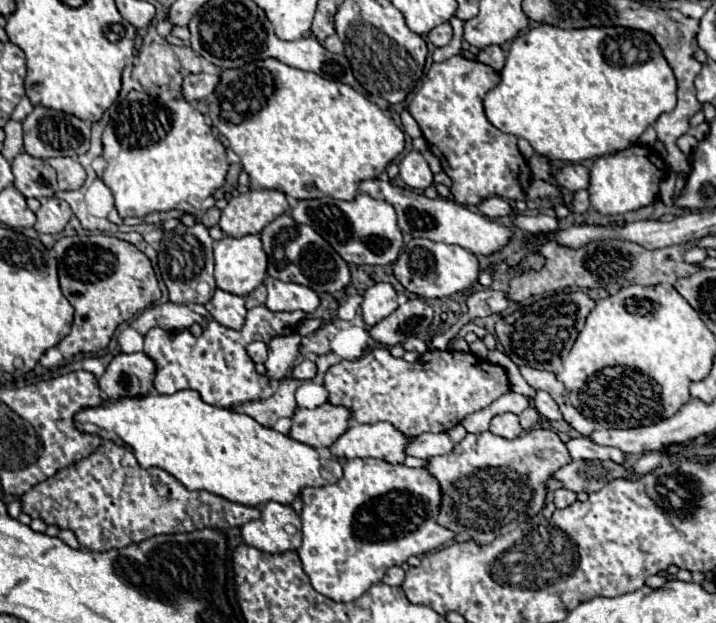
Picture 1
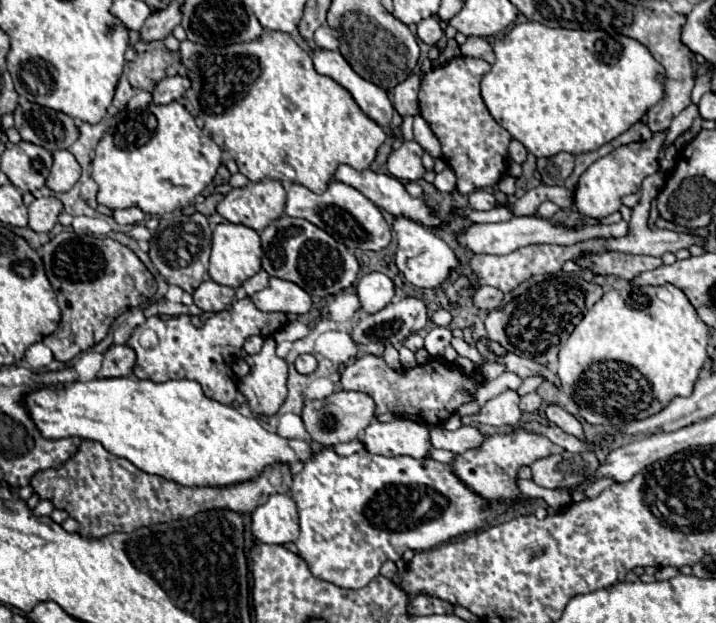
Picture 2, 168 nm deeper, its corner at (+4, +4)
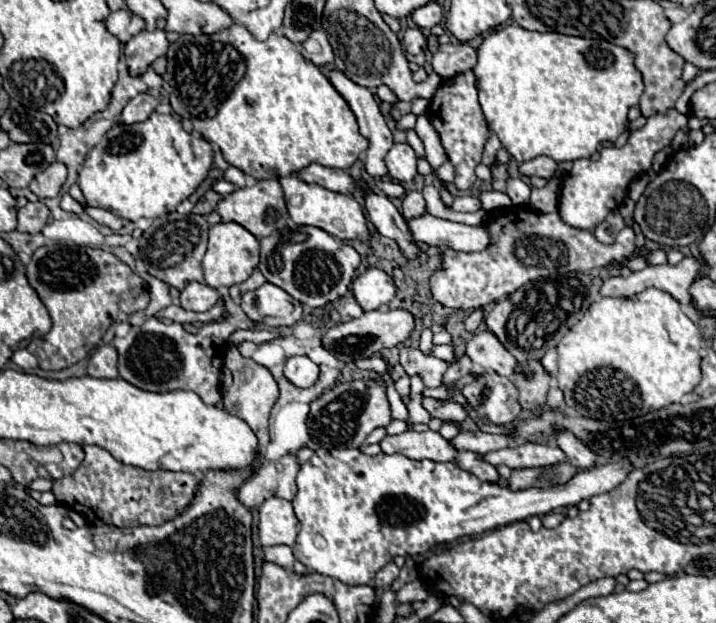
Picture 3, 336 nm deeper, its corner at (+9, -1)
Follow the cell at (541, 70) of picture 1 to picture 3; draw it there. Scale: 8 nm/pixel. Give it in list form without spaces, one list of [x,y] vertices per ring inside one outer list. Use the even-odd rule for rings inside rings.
[[[509,24],[485,36],[477,54],[479,62],[473,72],[477,76],[479,104],[487,124],[517,162],[537,156],[549,156],[557,162],[589,158],[601,142],[615,142],[625,132],[627,112],[639,104],[643,94],[643,78],[635,68],[633,52],[605,40],[575,38],[559,32],[541,34]]]

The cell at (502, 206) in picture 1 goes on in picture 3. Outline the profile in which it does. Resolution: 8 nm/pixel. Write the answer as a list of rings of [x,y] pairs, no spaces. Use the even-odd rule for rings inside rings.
[[[459,196],[453,200],[453,210],[457,212],[477,212],[481,210],[481,200],[475,196]]]

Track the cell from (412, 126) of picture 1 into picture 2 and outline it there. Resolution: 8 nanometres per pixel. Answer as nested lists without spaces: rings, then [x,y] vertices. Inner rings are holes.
[[[424,63],[424,69],[420,69],[418,73],[410,75],[406,81],[398,83],[392,89],[394,95],[394,109],[406,117],[406,115],[418,115],[418,89],[420,89],[420,79],[422,73],[426,73],[430,69],[430,65]]]

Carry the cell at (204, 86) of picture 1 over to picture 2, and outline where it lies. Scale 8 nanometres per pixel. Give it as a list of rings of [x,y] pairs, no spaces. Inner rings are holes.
[[[168,77],[156,83],[152,91],[152,105],[166,105],[172,101],[180,101],[184,91],[190,87],[190,81],[186,77]]]

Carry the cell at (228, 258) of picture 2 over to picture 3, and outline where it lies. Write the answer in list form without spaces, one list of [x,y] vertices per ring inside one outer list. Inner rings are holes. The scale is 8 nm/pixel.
[[[219,222],[209,230],[209,248],[203,258],[205,284],[209,284],[211,288],[229,288],[233,284],[245,282],[245,278],[249,278],[257,264],[259,264],[259,242],[243,226],[237,226],[235,222]]]

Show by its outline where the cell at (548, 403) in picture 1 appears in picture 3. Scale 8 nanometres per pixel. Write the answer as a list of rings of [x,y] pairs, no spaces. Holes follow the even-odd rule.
[[[557,430],[555,442],[565,452],[567,460],[573,466],[577,466],[577,470],[591,468],[595,464],[595,460],[597,460],[597,454],[593,454],[571,430]]]

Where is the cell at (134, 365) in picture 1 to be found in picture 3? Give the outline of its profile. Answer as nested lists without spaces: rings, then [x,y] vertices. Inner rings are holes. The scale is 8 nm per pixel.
[[[109,344],[99,346],[89,358],[87,374],[93,378],[119,378],[117,370],[117,350]]]

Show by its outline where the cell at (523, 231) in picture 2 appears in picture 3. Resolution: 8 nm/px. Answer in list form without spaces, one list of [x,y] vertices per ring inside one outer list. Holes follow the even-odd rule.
[[[431,214],[407,220],[407,224],[417,242],[437,248],[447,246],[457,252],[481,252],[493,244],[487,226],[467,226],[435,218]]]

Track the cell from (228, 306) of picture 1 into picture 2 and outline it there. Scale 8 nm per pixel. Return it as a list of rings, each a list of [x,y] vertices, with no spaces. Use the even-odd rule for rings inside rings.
[[[204,281],[194,293],[194,305],[200,307],[202,311],[212,311],[218,313],[222,309],[226,309],[226,305],[230,305],[230,301],[234,301],[234,289],[220,285],[216,281]]]

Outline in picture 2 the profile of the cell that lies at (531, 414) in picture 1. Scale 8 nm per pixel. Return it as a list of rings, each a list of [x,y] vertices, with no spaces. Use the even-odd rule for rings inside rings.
[[[532,391],[532,393],[528,393],[520,399],[520,409],[522,411],[538,411],[540,405],[542,405],[542,397],[536,391]]]

